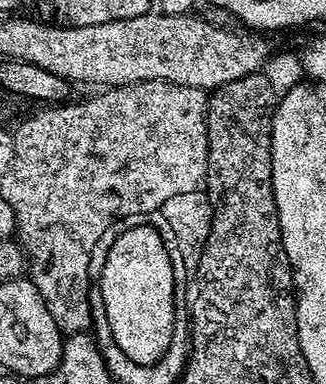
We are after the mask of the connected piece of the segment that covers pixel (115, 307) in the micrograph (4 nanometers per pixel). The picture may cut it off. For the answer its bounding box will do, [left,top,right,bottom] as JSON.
[97,222,177,366]

